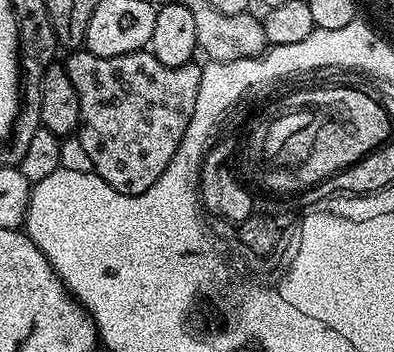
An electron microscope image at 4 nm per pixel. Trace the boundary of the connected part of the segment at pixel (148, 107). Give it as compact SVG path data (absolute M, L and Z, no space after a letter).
M147 49L135 50L129 54L122 56L110 56L103 58L102 56L94 56L87 52L72 52L67 56L66 69L70 80L74 84L74 88L78 92L78 104L80 105L80 125L78 127L78 139L80 138L80 146L84 149L84 154L88 157L87 165L100 177L106 180L106 184L110 184L110 188L114 188L123 194L141 194L146 192L158 180L158 176L162 176L162 172L166 172L166 164L170 164L170 160L174 156L174 152L178 152L178 144L182 144L182 136L186 132L186 128L190 124L190 116L194 116L194 100L198 100L198 84L200 83L201 67L196 64L186 66L167 66L162 64L162 60L158 60Z

